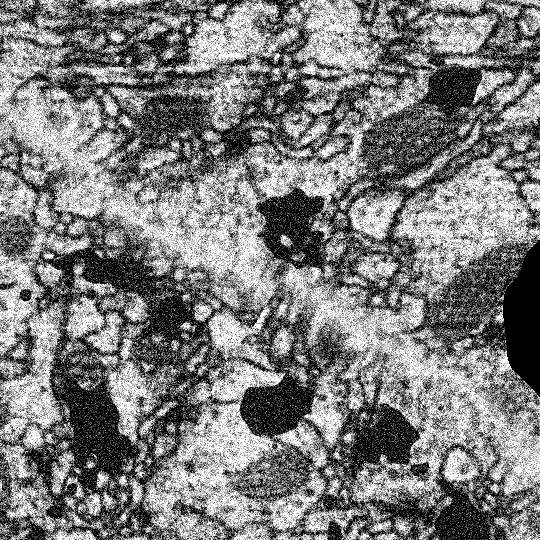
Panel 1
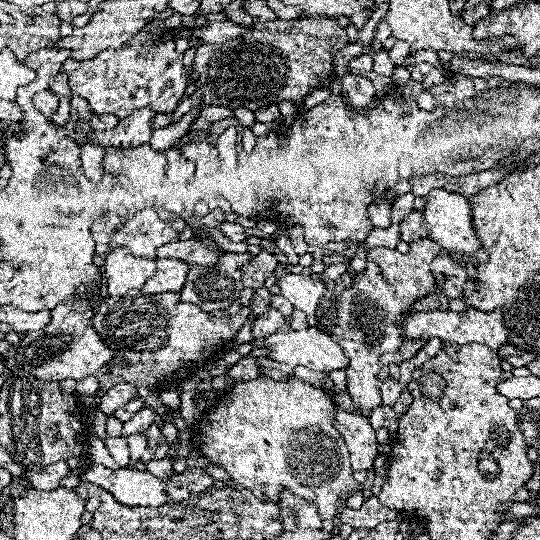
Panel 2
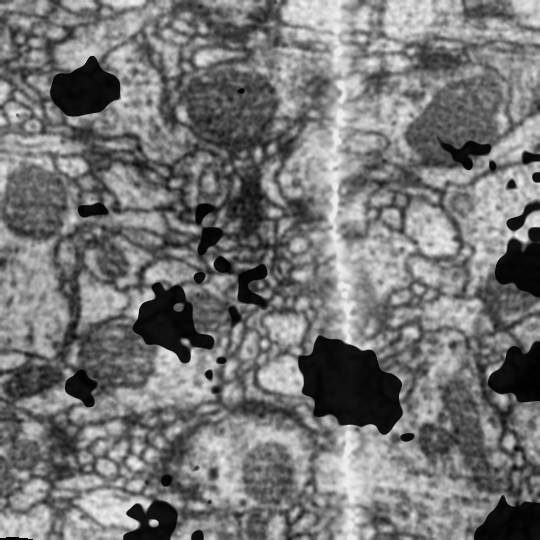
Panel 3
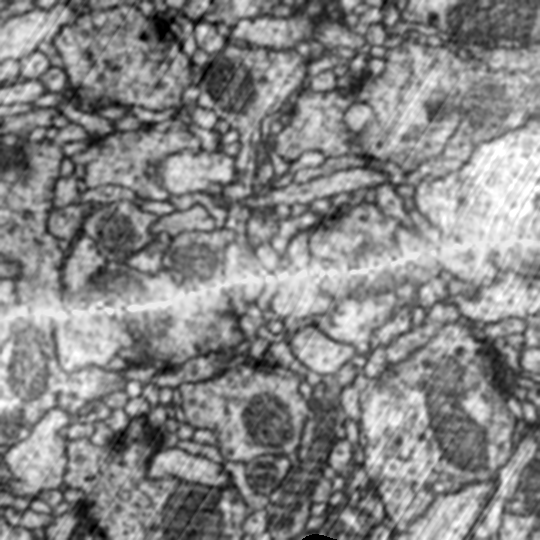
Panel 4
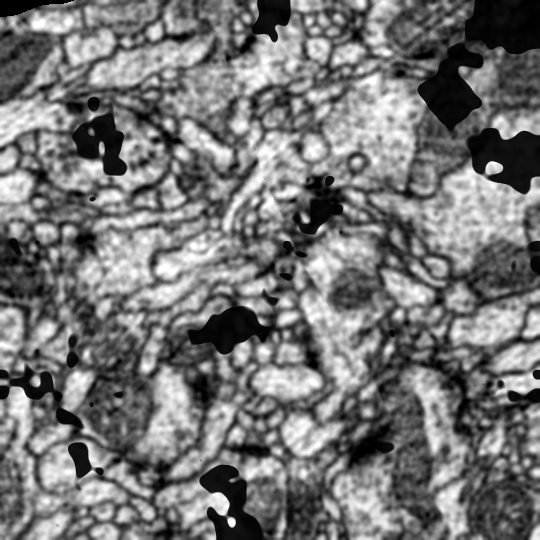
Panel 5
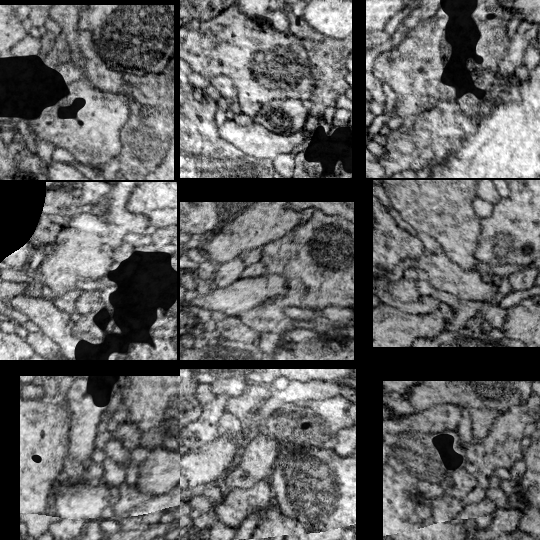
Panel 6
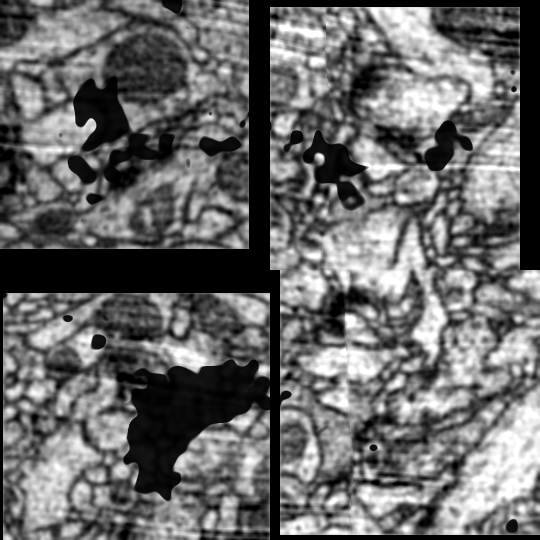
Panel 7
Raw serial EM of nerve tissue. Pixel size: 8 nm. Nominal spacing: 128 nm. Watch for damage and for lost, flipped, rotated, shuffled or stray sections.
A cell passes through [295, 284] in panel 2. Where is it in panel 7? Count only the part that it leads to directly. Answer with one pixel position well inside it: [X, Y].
[327, 362]

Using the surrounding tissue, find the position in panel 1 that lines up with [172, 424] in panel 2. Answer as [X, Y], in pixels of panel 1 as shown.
[125, 486]

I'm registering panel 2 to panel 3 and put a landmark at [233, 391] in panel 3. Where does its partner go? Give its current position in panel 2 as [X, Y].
[258, 359]

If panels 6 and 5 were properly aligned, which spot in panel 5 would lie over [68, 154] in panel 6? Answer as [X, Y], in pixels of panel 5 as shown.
[364, 152]

